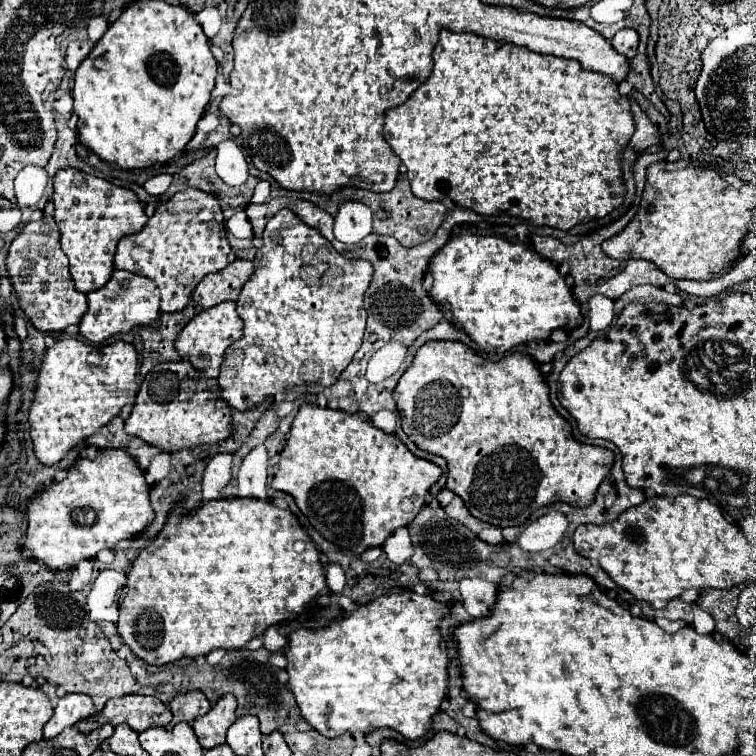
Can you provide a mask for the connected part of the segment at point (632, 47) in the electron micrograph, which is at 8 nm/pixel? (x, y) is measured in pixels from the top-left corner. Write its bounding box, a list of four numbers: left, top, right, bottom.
[612,28,638,58]

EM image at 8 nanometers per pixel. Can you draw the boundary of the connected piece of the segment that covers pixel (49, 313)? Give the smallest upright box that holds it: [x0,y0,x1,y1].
[6,214,88,332]

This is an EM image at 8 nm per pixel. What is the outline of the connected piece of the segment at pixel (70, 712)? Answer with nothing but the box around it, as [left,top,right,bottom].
[44,692,96,740]

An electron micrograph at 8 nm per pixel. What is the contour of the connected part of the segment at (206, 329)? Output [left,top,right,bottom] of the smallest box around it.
[174,302,242,378]

